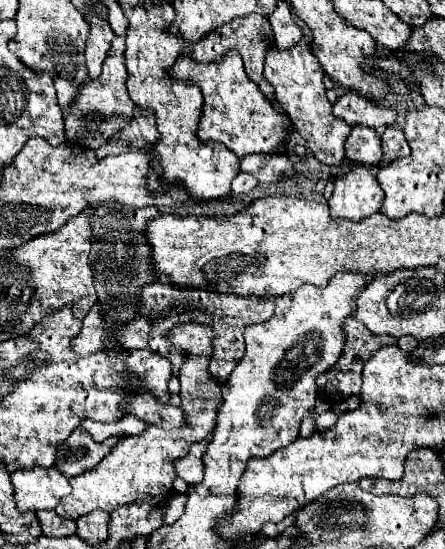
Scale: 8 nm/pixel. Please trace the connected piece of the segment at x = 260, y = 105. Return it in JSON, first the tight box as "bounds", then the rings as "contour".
{"bounds":[168,52,292,156],"contour":[[[228,52],[222,62],[214,62],[214,64],[198,64],[192,58],[182,60],[178,56],[174,66],[170,66],[168,74],[178,82],[188,82],[198,86],[204,96],[202,116],[196,130],[200,142],[208,142],[208,140],[222,142],[236,156],[272,154],[278,152],[278,144],[292,130],[288,116],[276,112],[270,100],[246,76],[238,52]]]}

